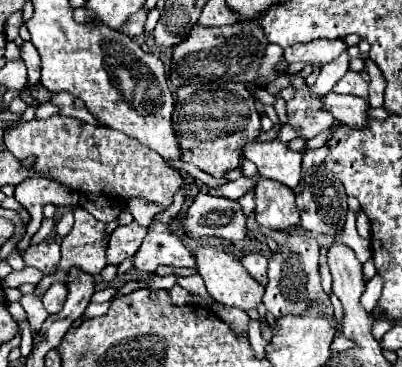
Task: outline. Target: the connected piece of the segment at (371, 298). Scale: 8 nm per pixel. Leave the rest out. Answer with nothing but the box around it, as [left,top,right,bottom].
[362,274,382,312]

